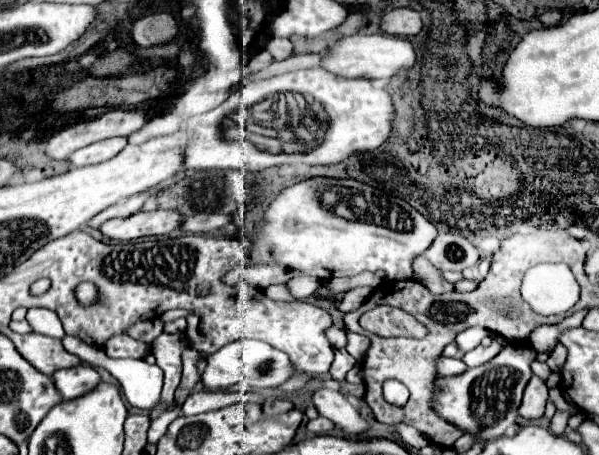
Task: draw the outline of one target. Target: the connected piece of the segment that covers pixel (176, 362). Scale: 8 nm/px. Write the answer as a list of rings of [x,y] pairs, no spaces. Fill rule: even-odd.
[[[163,332],[151,342],[151,354],[157,358],[157,366],[165,372],[165,384],[163,384],[163,394],[161,394],[161,406],[155,406],[151,410],[151,420],[157,420],[169,404],[175,400],[175,390],[181,382],[181,354],[187,348],[187,342],[181,334],[169,334]]]

